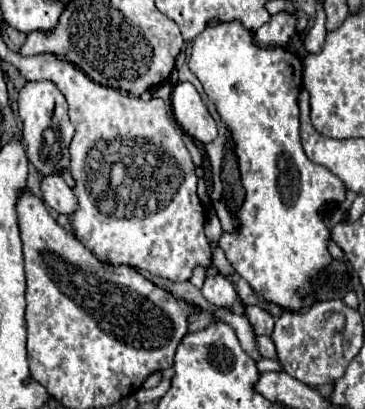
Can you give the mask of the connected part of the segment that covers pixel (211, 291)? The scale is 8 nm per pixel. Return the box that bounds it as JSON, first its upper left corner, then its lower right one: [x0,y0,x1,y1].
[202,275,238,307]

